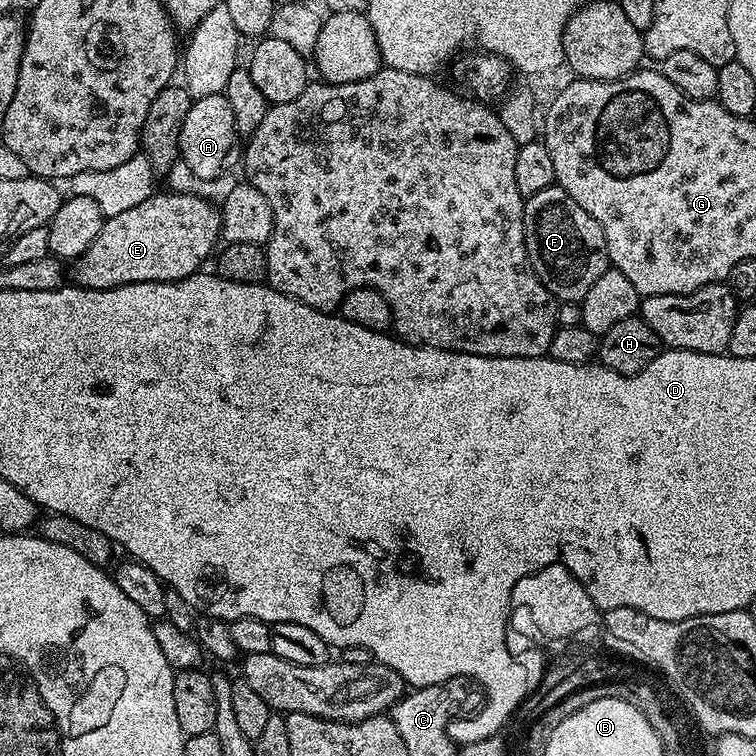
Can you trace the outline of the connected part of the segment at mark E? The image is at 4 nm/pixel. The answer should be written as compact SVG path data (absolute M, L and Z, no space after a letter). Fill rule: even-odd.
M171 190L157 191L146 202L126 210L123 214L114 214L105 219L98 238L86 246L86 250L77 260L71 261L70 280L75 287L90 290L110 290L138 282L170 282L181 280L201 271L204 264L217 251L220 240L220 210L211 200L204 200L194 194Z

